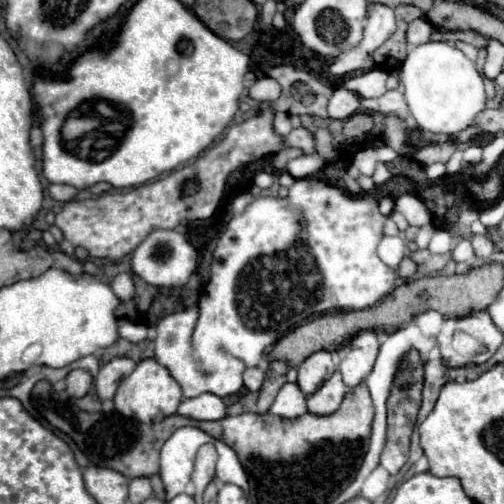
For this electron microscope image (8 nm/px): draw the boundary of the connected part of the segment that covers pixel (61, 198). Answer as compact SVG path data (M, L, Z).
M50 184L48 194L58 202L70 202L78 194L78 190L72 186L64 186L64 184Z

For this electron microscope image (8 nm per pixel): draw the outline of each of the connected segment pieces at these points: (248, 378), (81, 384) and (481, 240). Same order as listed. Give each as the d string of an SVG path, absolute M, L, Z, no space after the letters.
M252 366L252 368L244 370L244 386L248 390L252 390L252 392L260 390L262 382L264 382L264 370L260 366Z
M72 370L66 376L66 394L70 398L82 398L92 386L92 376L88 370Z
M474 234L474 252L480 256L480 258L488 258L492 252L494 252L494 242L488 238L488 236L482 236L482 234Z

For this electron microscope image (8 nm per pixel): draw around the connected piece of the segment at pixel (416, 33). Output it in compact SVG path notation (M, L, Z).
M418 18L414 22L410 22L408 32L406 32L406 40L410 46L418 46L430 40L430 34L434 32L434 24L426 18Z

